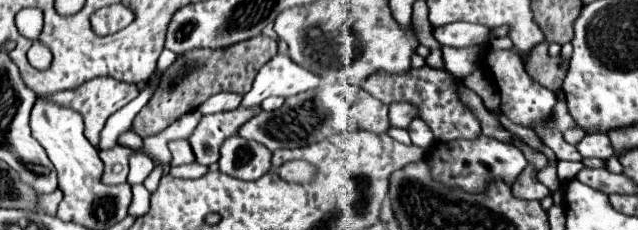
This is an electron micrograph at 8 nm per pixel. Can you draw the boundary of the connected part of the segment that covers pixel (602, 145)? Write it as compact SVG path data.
M587 134L577 144L577 150L581 152L583 158L603 158L603 160L609 160L615 154L607 134Z

